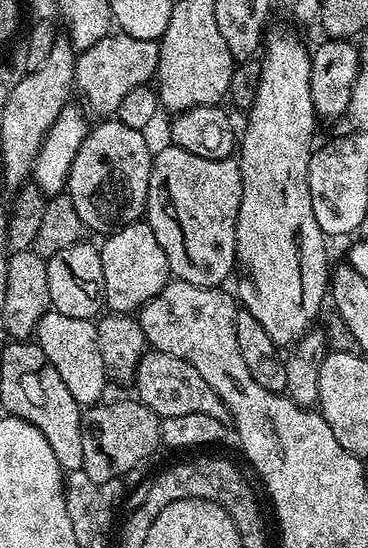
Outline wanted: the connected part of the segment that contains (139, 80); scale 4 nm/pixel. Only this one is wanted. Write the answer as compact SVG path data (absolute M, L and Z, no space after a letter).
M113 31L77 56L75 92L84 96L83 104L89 110L92 108L96 113L104 113L100 115L115 114L118 103L122 103L122 98L128 92L139 85L149 84L155 78L159 58L159 41L134 39L125 33Z

